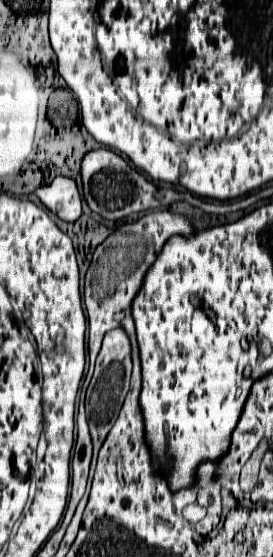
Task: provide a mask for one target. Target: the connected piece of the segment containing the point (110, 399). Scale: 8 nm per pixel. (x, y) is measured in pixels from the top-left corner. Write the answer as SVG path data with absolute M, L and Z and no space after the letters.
M114 329L114 331L106 333L106 337L104 337L102 349L96 359L94 375L86 389L86 417L88 417L88 425L90 425L90 437L92 437L94 451L100 449L100 445L104 443L108 431L112 429L112 425L118 417L122 401L130 389L130 373L132 373L130 341L128 341L124 329Z

